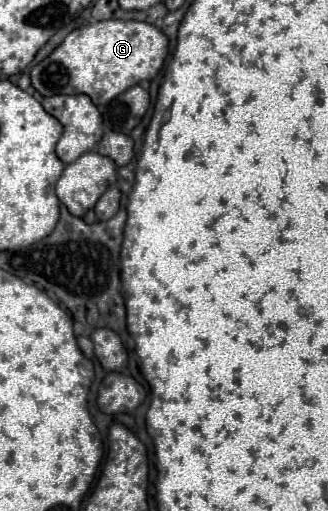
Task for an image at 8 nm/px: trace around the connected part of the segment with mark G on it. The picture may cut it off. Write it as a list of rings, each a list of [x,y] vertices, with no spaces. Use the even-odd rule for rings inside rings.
[[[101,20],[81,26],[39,64],[31,68],[31,84],[41,96],[87,94],[97,106],[111,102],[127,88],[151,80],[168,55],[169,40],[153,24],[137,20]]]

